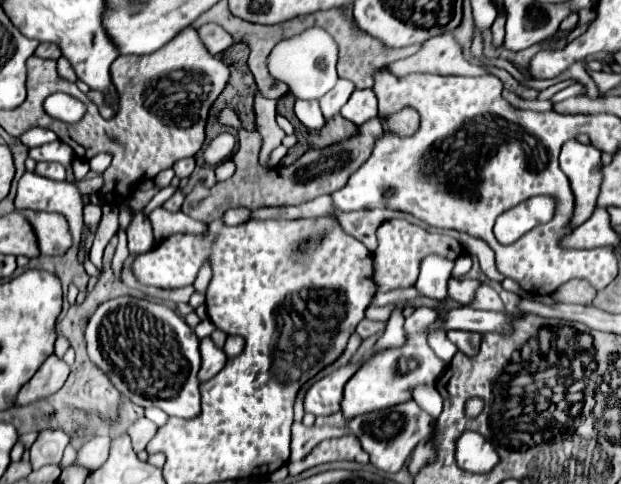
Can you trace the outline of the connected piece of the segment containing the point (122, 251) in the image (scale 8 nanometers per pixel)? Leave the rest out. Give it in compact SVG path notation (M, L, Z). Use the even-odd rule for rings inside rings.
M118 230L118 245L112 260L112 269L116 276L121 276L121 269L124 260L129 255L129 250L127 246L127 235L125 230Z

